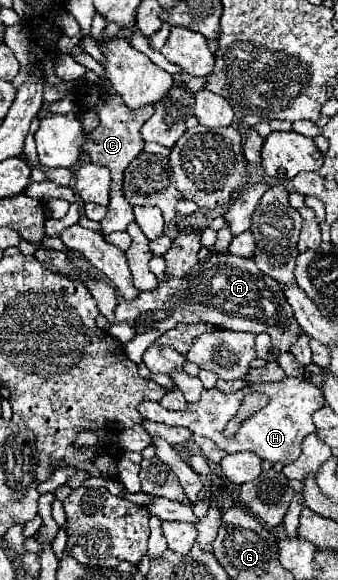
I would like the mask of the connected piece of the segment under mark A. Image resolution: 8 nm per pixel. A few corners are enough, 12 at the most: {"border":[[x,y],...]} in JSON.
{"border":[[211,254],[167,278],[115,324],[137,334],[185,322],[267,332],[289,352],[299,326],[251,258]]}

